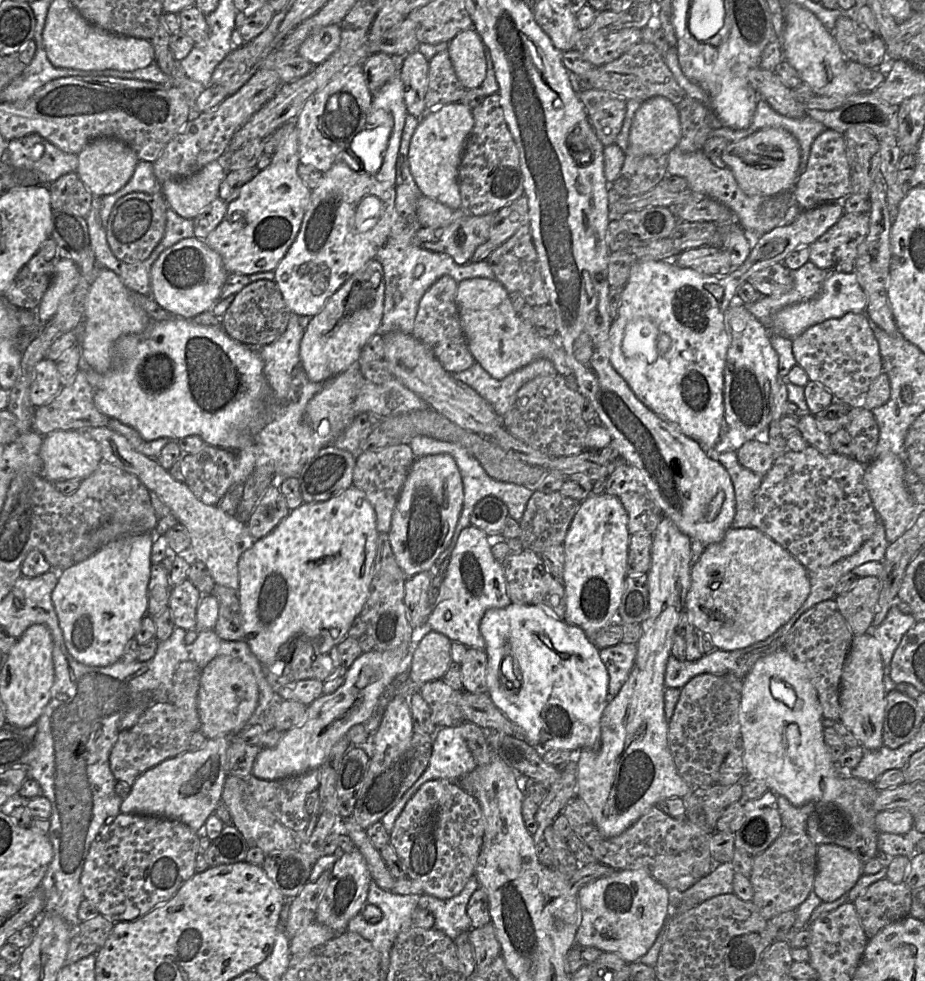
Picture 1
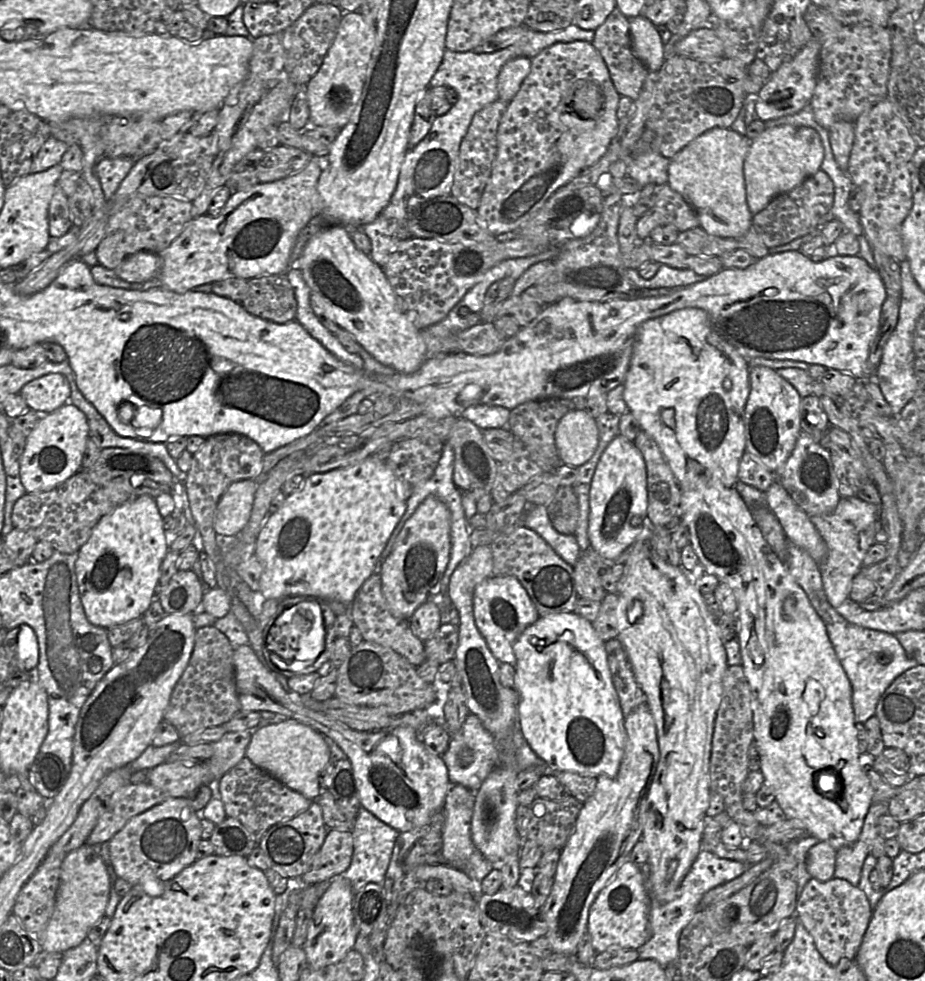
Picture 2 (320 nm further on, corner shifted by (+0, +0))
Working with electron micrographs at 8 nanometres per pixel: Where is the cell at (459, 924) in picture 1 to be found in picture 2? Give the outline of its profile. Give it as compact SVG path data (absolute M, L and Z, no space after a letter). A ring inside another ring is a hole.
M450 782L443 806L442 856L446 864L464 872L472 880L482 881L494 869L494 864L479 852L471 838L474 803L474 792L461 784Z

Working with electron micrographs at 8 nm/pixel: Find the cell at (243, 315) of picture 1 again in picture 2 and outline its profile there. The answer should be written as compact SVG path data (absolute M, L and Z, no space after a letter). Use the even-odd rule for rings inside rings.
M286 273L248 280L248 291L241 305L251 315L277 324L286 324L296 319L297 301Z

